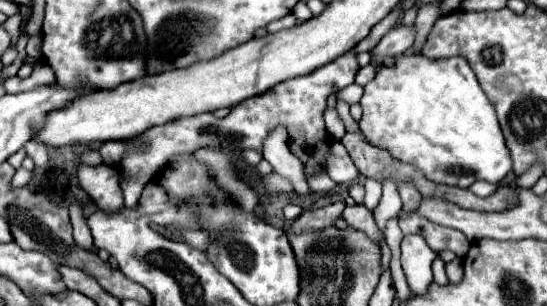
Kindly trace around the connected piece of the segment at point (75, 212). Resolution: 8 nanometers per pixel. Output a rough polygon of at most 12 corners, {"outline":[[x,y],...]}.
{"outline":[[78,202],[70,206],[74,240],[90,250],[92,234],[88,230]]}

